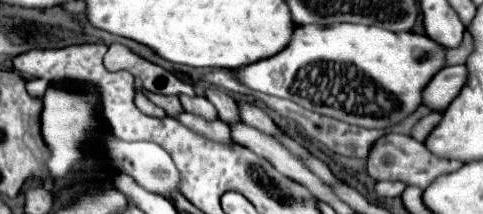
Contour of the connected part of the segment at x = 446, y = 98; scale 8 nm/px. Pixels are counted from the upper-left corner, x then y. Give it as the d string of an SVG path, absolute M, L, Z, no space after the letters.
M447 66L433 76L423 90L423 104L429 108L447 108L467 82L467 66Z

